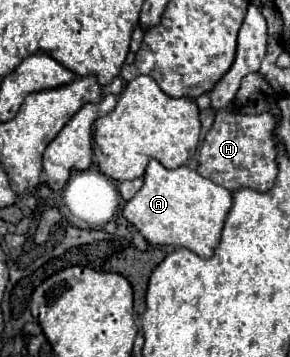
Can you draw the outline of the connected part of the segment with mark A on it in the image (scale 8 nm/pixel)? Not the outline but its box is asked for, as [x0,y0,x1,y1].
[122,160,232,258]

